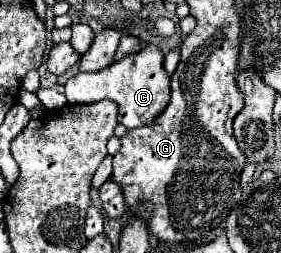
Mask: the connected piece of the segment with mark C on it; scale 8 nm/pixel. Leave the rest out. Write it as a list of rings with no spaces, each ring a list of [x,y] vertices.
[[[145,44],[141,52],[127,56],[115,62],[113,66],[103,68],[101,72],[77,73],[65,84],[65,96],[69,104],[91,104],[91,102],[99,102],[107,98],[117,104],[119,108],[117,120],[127,130],[147,126],[167,108],[169,96],[171,96],[169,76],[163,68],[163,58],[165,54],[157,46]]]

